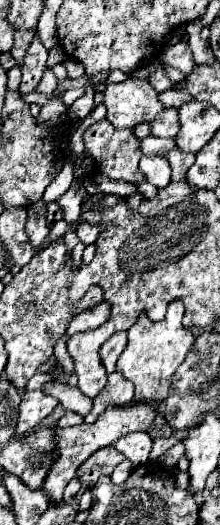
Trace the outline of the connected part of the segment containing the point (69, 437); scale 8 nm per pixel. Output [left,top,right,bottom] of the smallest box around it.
[43,403,157,505]

